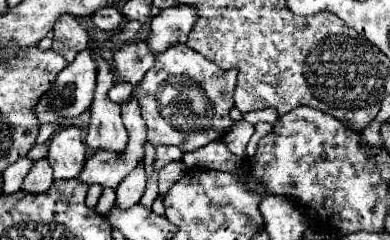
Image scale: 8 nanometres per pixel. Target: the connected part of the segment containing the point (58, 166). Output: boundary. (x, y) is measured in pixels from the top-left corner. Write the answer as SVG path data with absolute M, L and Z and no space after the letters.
M64 126L54 132L48 142L48 162L54 170L54 178L76 178L86 160L86 148L80 136L80 128Z

